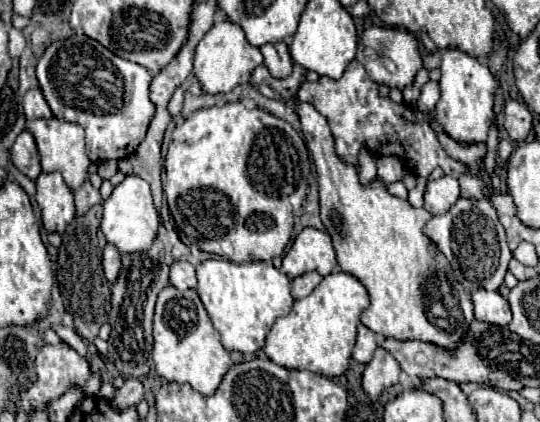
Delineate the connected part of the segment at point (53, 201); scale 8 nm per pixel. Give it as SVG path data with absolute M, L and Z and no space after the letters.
M42 172L36 180L36 202L48 232L64 232L74 218L74 196L60 172Z

